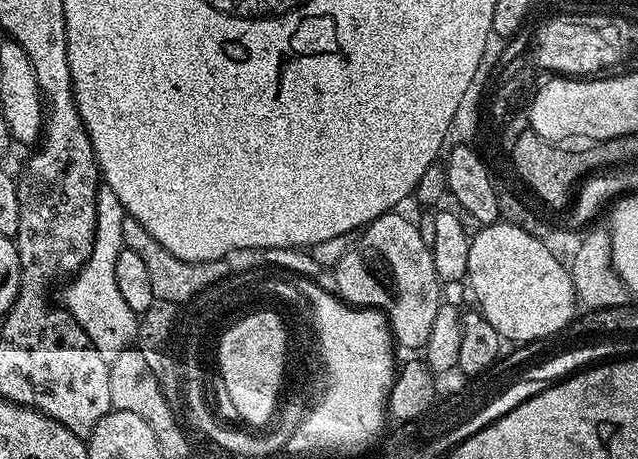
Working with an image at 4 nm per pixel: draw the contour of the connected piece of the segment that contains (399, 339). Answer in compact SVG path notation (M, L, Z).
M401 211L385 213L379 219L365 226L356 234L349 250L339 259L331 270L333 281L337 284L336 296L350 305L367 309L378 309L389 320L389 329L393 332L394 342L405 349L424 350L427 339L431 335L431 326L435 324L435 315L439 315L439 307L443 303L441 288L443 282L435 271L433 250L423 242L416 224L401 214Z

